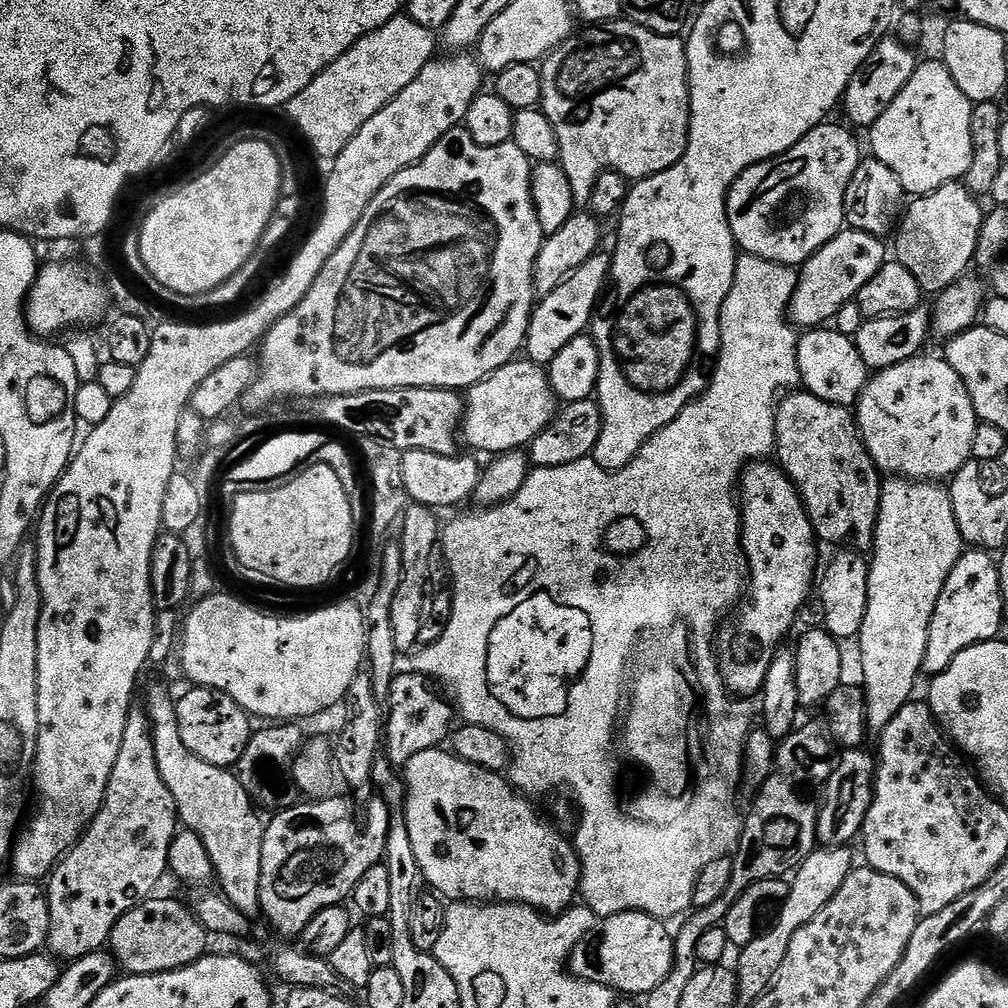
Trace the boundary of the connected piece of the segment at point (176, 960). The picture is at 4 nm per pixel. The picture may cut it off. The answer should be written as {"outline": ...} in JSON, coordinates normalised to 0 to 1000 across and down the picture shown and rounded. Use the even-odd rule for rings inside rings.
{"outline":[[[148,891],[133,899],[113,919],[106,939],[109,947],[124,965],[133,968],[172,964],[196,954],[207,943],[207,925],[194,910],[193,904],[175,893]]]}

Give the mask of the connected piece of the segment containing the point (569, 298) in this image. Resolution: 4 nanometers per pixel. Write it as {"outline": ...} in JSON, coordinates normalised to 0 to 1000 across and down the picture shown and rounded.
{"outline":[[[596,248],[587,254],[554,288],[535,295],[534,301],[528,307],[528,318],[524,324],[522,338],[522,353],[529,361],[543,363],[553,351],[569,335],[580,332],[591,313],[593,303],[600,293],[607,273],[607,255],[602,249]]]}

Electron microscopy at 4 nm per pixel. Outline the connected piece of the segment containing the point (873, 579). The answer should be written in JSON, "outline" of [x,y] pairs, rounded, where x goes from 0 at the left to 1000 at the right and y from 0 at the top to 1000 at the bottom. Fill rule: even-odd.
{"outline":[[[896,474],[874,479],[869,533],[861,561],[863,602],[851,632],[859,708],[866,727],[876,726],[887,708],[906,693],[909,674],[917,667],[923,617],[935,581],[957,547],[946,514],[944,489],[936,479]]]}

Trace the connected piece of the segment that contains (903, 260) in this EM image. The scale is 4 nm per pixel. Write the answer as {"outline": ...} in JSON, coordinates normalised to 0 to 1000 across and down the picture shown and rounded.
{"outline":[[[949,181],[920,190],[900,203],[887,234],[887,254],[892,262],[903,268],[903,272],[907,272],[907,276],[911,276],[914,291],[937,290],[943,282],[957,277],[959,270],[956,269],[965,265],[978,215],[972,202],[973,199],[964,193],[959,185]]]}

